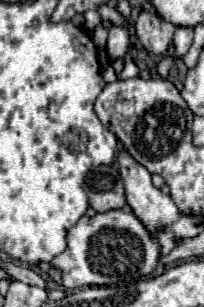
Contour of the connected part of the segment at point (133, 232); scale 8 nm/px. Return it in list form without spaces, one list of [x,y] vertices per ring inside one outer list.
[[[123,210],[95,214],[93,218],[83,216],[67,232],[67,250],[53,258],[51,266],[61,268],[63,286],[69,290],[81,286],[113,286],[123,282],[137,282],[155,272],[161,256],[161,244],[145,228],[145,224],[133,214]]]

